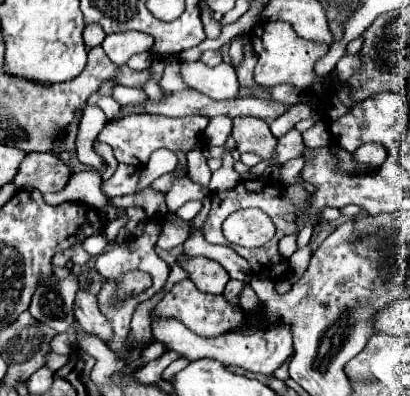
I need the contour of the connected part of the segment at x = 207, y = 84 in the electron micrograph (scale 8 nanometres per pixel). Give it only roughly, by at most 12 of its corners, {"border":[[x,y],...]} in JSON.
{"border":[[180,63],[186,87],[212,99],[238,97],[234,67]]}

